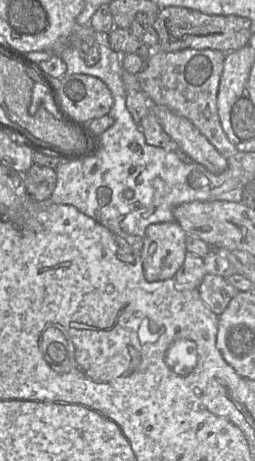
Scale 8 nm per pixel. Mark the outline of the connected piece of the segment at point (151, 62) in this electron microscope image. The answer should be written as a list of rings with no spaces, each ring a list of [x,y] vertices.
[[[185,49],[178,52],[154,50],[137,77],[150,102],[190,120],[217,151],[228,159],[239,151],[224,132],[217,109],[225,54],[212,49]]]

